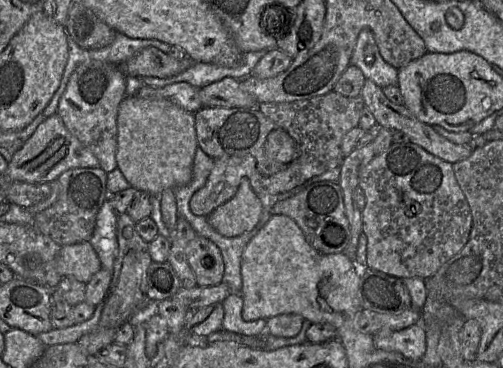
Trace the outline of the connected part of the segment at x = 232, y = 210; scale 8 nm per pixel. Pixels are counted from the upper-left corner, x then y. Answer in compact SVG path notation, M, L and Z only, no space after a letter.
M243 178L236 194L207 215L208 223L224 237L237 237L250 232L258 224L263 211L262 203Z

